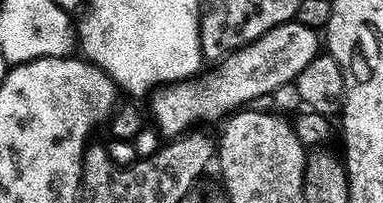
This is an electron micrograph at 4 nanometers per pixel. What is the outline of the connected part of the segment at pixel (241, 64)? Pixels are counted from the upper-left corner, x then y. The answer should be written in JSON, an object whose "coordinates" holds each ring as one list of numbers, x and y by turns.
{"coordinates":[[300,21,273,28,251,45,231,54,211,72,207,79,197,77,158,88,150,98,154,126,165,139,178,138,196,125,224,122,231,115,250,106,257,99,294,84,309,65,320,56,320,34]]}

